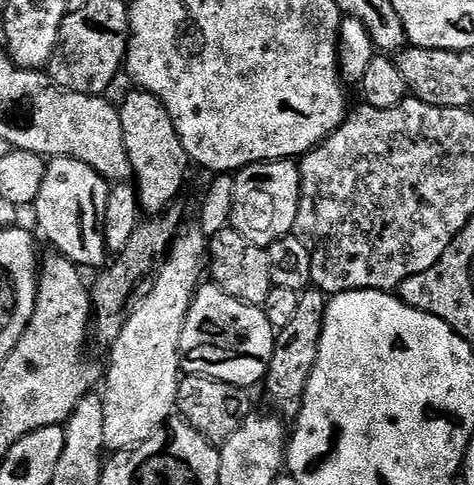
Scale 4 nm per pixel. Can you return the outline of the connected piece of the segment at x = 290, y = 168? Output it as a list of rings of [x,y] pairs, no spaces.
[[[295,161],[259,162],[235,171],[231,229],[242,232],[250,244],[267,247],[296,229],[300,207],[300,168]]]

